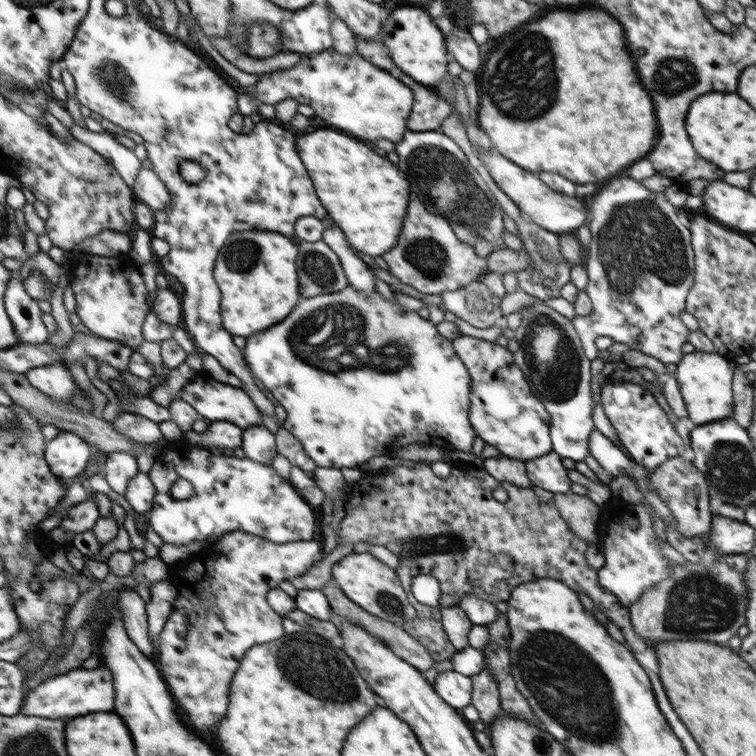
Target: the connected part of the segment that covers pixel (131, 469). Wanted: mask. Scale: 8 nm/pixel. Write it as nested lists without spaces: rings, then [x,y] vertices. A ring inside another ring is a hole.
[[[127,452],[108,453],[104,470],[106,470],[104,478],[106,478],[110,488],[122,496],[125,496],[127,484],[139,471],[136,457]]]

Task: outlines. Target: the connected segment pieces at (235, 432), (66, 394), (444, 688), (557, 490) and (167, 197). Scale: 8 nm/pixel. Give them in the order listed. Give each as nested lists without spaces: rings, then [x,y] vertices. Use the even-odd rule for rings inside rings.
[[[228,421],[211,422],[204,432],[196,432],[190,429],[186,431],[182,439],[189,444],[206,449],[212,448],[240,448],[243,443],[243,430]]]
[[[50,363],[36,368],[31,368],[25,372],[28,382],[37,388],[40,392],[47,394],[54,400],[61,402],[70,402],[72,397],[79,392],[85,394],[85,398],[89,402],[91,411],[94,410],[94,402],[90,399],[90,395],[84,392],[76,383],[68,367],[62,363]]]
[[[453,671],[438,673],[435,677],[434,690],[446,701],[446,704],[459,712],[461,709],[470,707],[473,691],[470,677]]]
[[[552,451],[534,460],[527,460],[525,467],[532,486],[549,490],[556,495],[570,492],[573,482],[562,464],[562,457],[556,452]]]
[[[141,167],[132,190],[134,196],[154,212],[167,209],[172,204],[170,191],[152,169]]]

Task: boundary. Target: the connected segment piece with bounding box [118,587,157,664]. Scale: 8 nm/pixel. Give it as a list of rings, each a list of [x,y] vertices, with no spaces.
[[[130,588],[118,590],[118,609],[123,616],[126,634],[140,649],[140,652],[156,664],[157,658],[153,651],[148,630],[146,603],[137,592]]]

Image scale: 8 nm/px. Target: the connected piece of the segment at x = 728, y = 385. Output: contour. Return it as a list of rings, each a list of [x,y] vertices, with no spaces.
[[[695,350],[684,353],[674,377],[678,381],[691,426],[713,423],[727,418],[733,418],[733,374],[735,361],[730,361],[718,353],[709,353]]]

